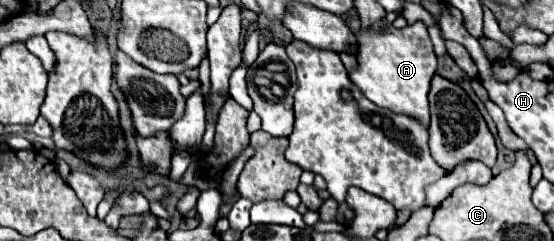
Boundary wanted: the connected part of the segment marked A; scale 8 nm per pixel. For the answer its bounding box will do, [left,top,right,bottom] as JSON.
[347,19,437,127]

